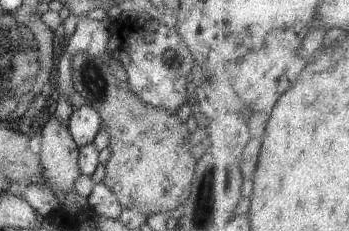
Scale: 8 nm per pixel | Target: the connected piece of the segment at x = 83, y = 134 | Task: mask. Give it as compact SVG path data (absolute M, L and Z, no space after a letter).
M86 103L80 108L73 109L67 125L71 137L81 147L93 142L103 121L97 109Z

